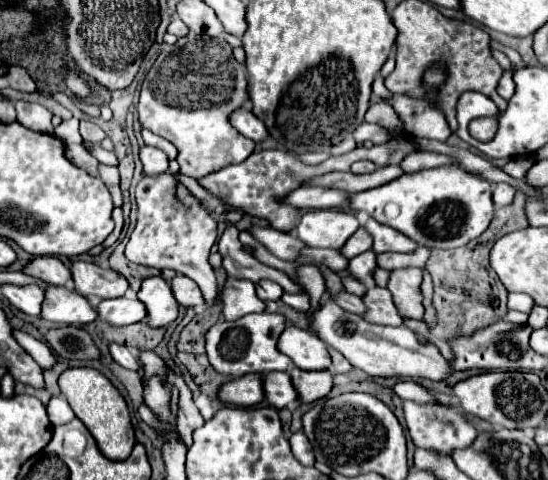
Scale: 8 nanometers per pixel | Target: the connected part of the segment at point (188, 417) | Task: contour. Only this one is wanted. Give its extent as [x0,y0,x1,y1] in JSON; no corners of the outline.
[167,368,205,446]

